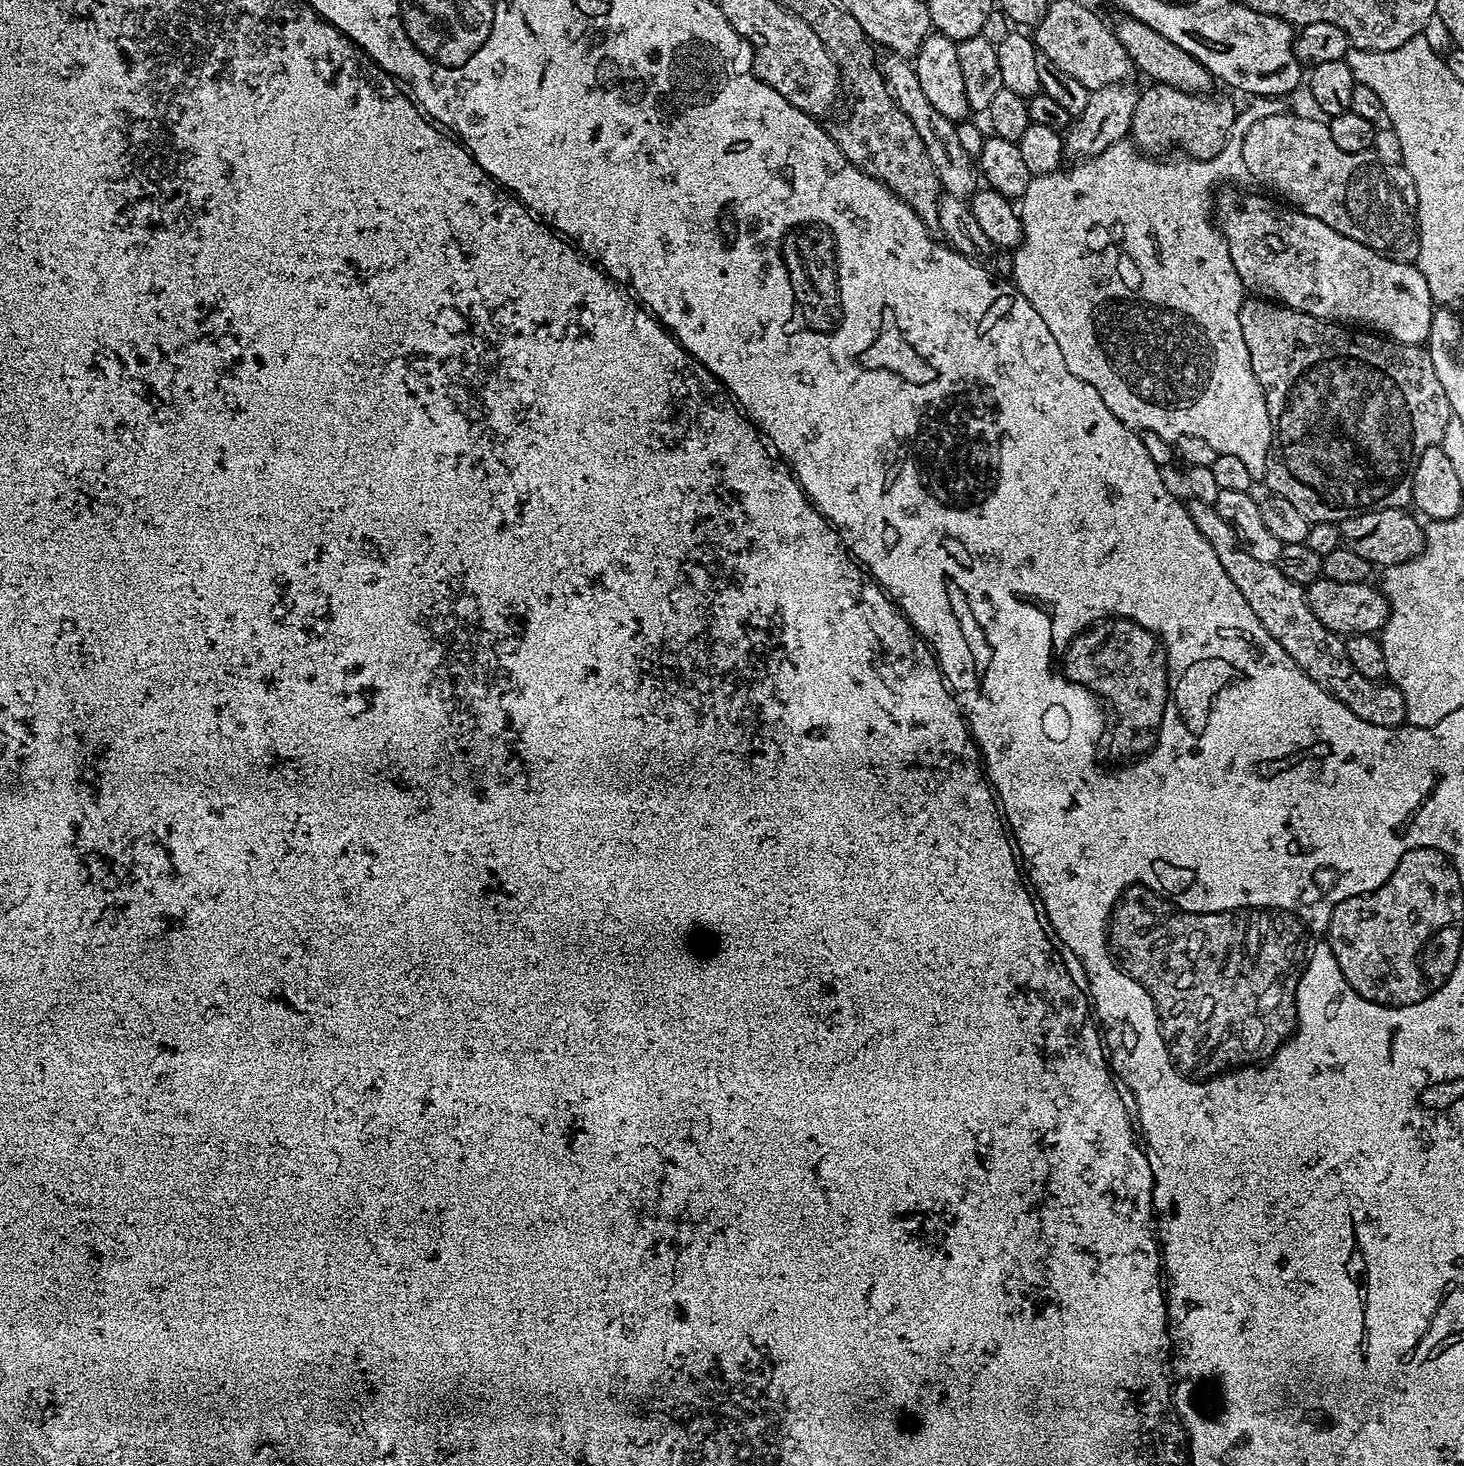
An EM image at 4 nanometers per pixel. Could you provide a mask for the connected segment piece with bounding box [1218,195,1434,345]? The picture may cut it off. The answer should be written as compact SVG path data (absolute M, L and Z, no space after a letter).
M1248 196L1241 204L1231 204L1228 200L1218 204L1224 211L1218 224L1228 244L1234 270L1245 289L1256 288L1257 297L1284 304L1319 320L1359 326L1403 344L1423 345L1429 339L1434 301L1430 286L1426 286L1426 278L1415 263L1392 260L1362 246L1362 242L1354 242L1354 238L1338 234L1338 230L1330 230L1326 222L1318 222L1318 218L1264 196Z

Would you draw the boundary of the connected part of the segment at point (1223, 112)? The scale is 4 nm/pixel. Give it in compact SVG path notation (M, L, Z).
M1153 83L1152 88L1139 93L1134 106L1130 139L1141 153L1160 154L1163 148L1177 144L1181 153L1194 160L1209 160L1228 145L1228 138L1236 124L1236 108L1217 94L1183 92L1174 86Z

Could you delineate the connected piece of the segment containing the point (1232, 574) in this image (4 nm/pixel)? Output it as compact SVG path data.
M1189 499L1187 501L1190 518L1194 518L1194 526L1210 546L1214 546L1214 554L1218 554L1218 562L1222 562L1222 570L1230 577L1230 582L1238 586L1242 598L1250 602L1250 610L1258 617L1258 622L1266 626L1270 638L1298 662L1298 666L1322 690L1329 692L1338 702L1342 702L1362 722L1370 722L1374 726L1390 726L1399 728L1405 723L1404 699L1397 688L1393 688L1391 683L1377 682L1358 674L1358 670L1352 668L1350 658L1344 649L1344 640L1337 636L1335 632L1328 632L1314 618L1314 610L1310 610L1308 597L1305 589L1301 585L1290 582L1286 574L1276 564L1270 562L1258 562L1258 558L1246 554L1244 547L1238 542L1234 530L1230 530L1230 522L1222 519L1222 514L1218 514L1215 504L1207 504L1201 500Z

